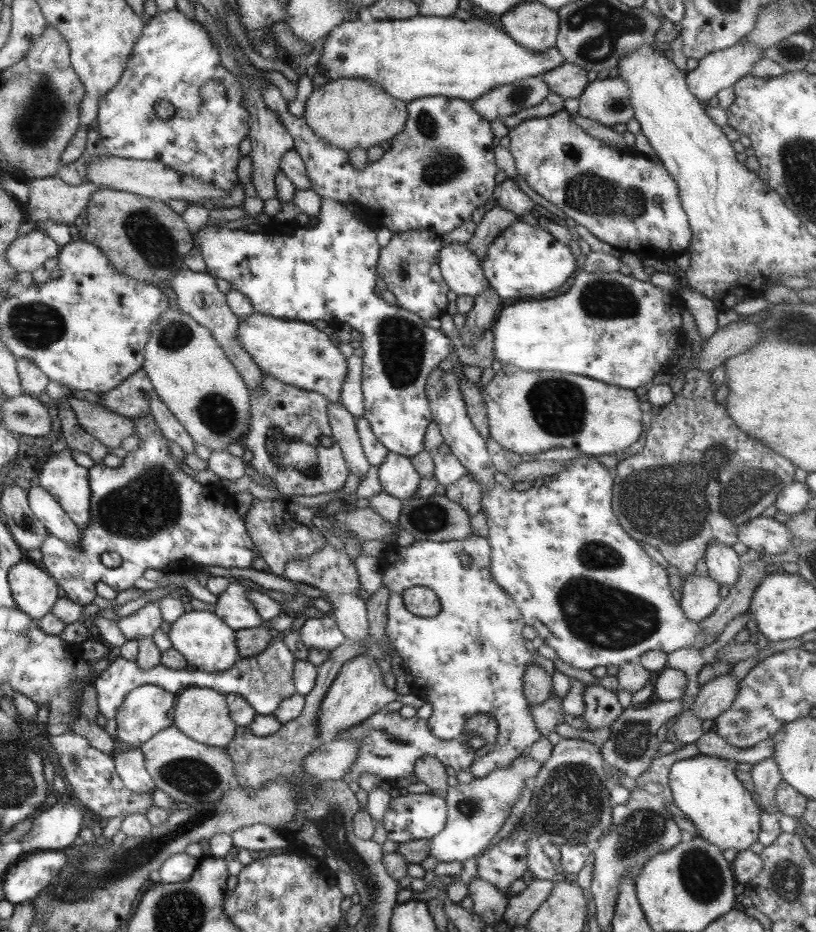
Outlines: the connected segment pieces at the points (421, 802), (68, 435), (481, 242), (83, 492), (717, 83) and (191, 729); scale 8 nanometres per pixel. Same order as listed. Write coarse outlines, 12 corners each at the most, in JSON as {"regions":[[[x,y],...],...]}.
{"regions":[[[391,797],[386,840],[430,840],[443,830],[445,798]],[[69,400],[57,407],[66,445],[101,465],[108,448],[77,424]],[[494,205],[484,212],[464,244],[481,265],[489,244],[517,221],[513,211]],[[68,449],[36,479],[77,528],[89,525],[88,469]],[[737,43],[700,58],[685,74],[706,105],[749,74],[763,50]],[[195,686],[174,703],[173,726],[207,746],[227,746],[237,728],[224,695]]]}

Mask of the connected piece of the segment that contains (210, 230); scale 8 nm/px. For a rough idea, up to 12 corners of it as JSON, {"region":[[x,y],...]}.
{"region":[[321,197],[293,236],[192,230],[253,312],[345,323],[363,418],[423,451],[450,340],[374,290],[372,223]]}

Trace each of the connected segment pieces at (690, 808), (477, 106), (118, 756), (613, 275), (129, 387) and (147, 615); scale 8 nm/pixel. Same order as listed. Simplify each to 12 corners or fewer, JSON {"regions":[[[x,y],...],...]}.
{"regions":[[[697,754],[668,771],[696,836],[748,849],[759,810],[736,761]],[[540,75],[469,101],[486,122],[534,107],[549,93]],[[140,748],[111,754],[123,786],[133,794],[155,787]],[[585,272],[499,309],[493,359],[634,391],[684,340],[675,289]],[[139,369],[100,396],[99,405],[134,419],[153,393]],[[151,602],[115,625],[126,640],[153,635],[162,619]]]}

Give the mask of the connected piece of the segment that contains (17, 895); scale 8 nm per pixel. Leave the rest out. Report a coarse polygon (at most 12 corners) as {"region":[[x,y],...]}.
{"region":[[33,851],[2,876],[3,898],[30,901],[57,873],[61,852]]}

